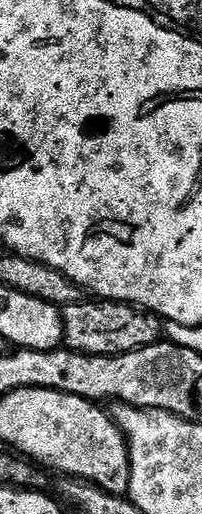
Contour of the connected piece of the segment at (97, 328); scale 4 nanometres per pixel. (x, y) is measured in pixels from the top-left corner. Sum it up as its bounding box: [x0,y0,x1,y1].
[61,301,163,355]

